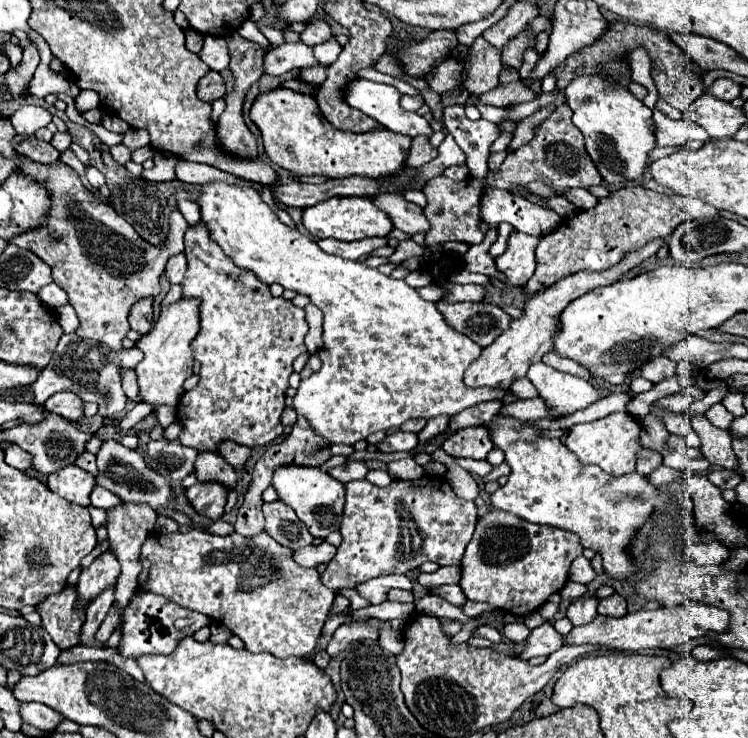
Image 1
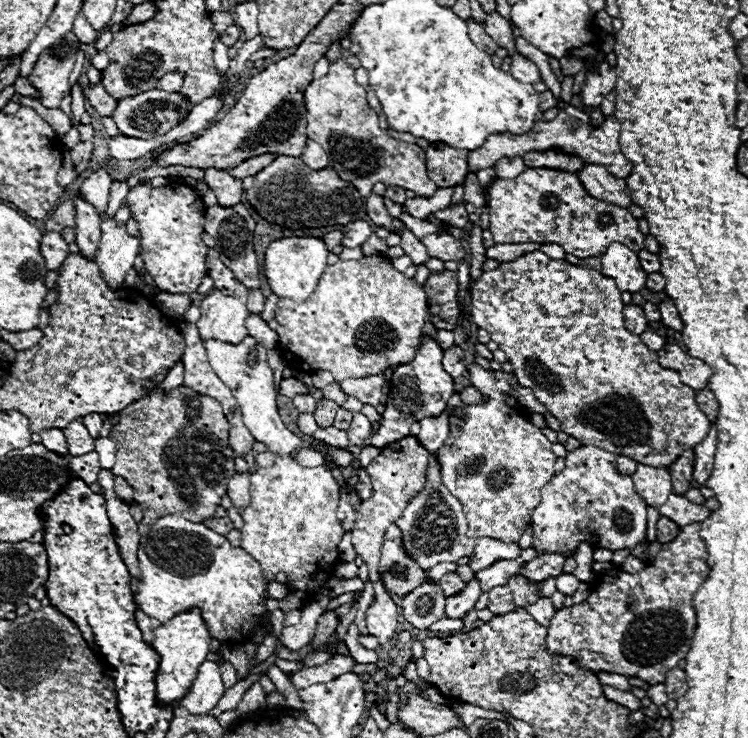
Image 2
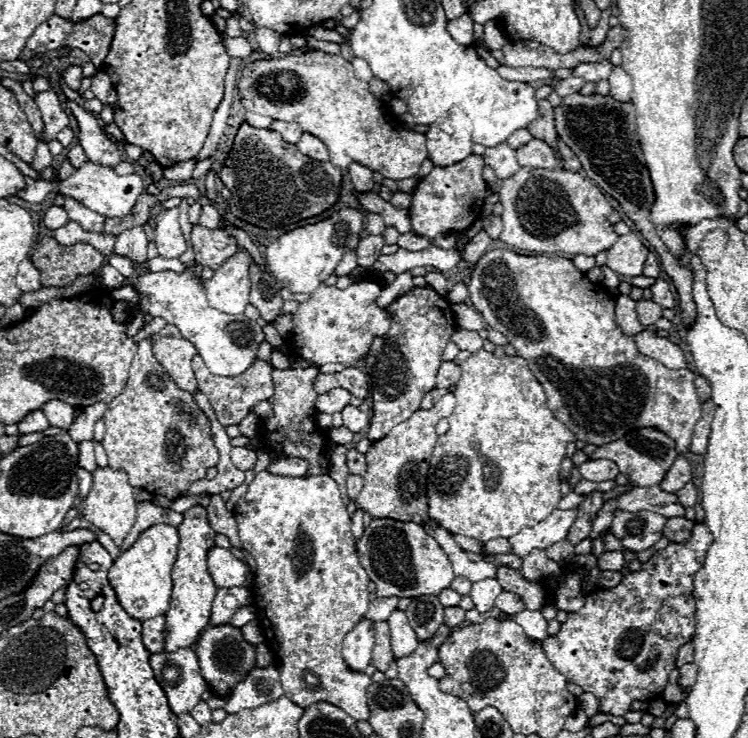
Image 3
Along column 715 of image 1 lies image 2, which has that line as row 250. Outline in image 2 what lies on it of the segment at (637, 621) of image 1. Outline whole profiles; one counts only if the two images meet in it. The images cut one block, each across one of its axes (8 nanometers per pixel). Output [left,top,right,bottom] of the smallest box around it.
[602,242,646,292]

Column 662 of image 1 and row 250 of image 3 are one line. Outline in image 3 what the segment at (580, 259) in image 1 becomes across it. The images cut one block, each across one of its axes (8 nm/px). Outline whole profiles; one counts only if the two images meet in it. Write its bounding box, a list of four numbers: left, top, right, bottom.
[190,224,238,270]

